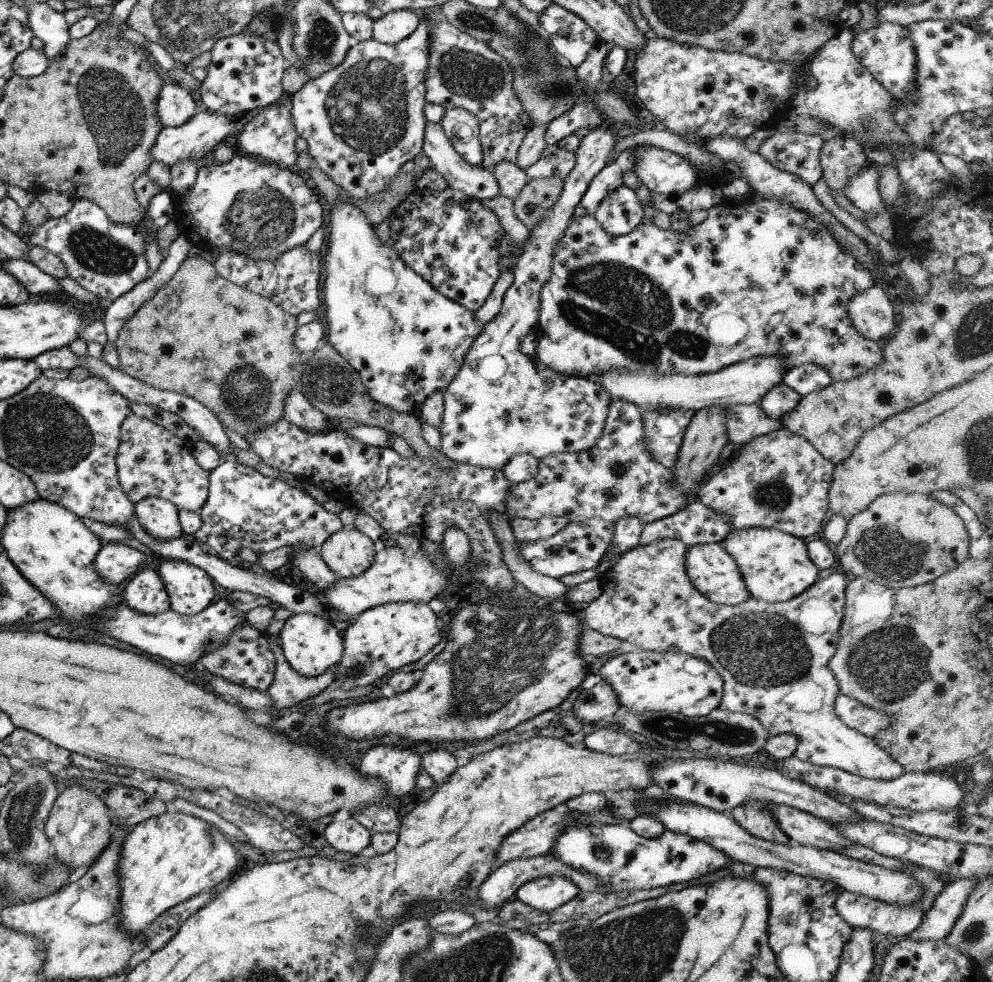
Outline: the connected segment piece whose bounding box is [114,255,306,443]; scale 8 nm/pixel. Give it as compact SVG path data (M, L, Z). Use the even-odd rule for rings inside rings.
M200 255L190 256L182 263L178 272L170 279L165 287L162 287L158 292L149 300L146 301L124 324L119 331L118 338L115 340L115 347L120 361L119 366L128 376L142 381L148 386L154 387L161 391L178 391L179 393L187 394L193 399L196 399L200 404L209 408L214 414L217 415L219 421L224 427L231 428L242 436L242 441L249 437L252 433L257 433L262 425L269 425L275 423L285 416L283 406L285 405L285 398L287 394L296 386L300 386L296 374L292 372L292 368L299 370L301 373L302 368L305 366L306 357L299 352L294 346L293 336L298 328L297 317L289 315L282 307L274 304L269 298L262 295L253 293L246 290L241 286L236 286L233 282L222 278L214 268L214 265L200 257Z

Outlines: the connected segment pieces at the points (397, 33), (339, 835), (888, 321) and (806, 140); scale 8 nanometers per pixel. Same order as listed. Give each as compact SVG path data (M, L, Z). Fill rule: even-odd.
M400 9L373 21L373 39L393 45L410 36L419 25L420 18L410 9Z
M352 816L344 821L332 821L326 828L326 840L330 846L336 851L353 855L369 853L372 835Z
M874 284L855 294L848 305L849 317L864 338L883 343L888 341L898 324L898 315L886 290Z
M797 131L780 134L773 133L759 148L759 153L780 170L802 178L813 186L823 170L820 155L825 139L820 135L805 134Z

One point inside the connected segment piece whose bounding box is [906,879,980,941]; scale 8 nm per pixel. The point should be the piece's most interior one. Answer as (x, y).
(937, 922)

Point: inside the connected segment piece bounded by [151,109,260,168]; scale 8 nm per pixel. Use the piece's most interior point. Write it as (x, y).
(191, 141)

